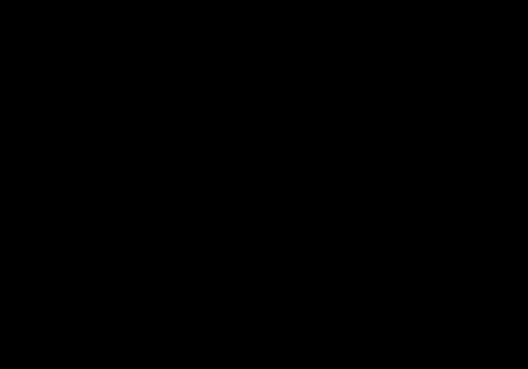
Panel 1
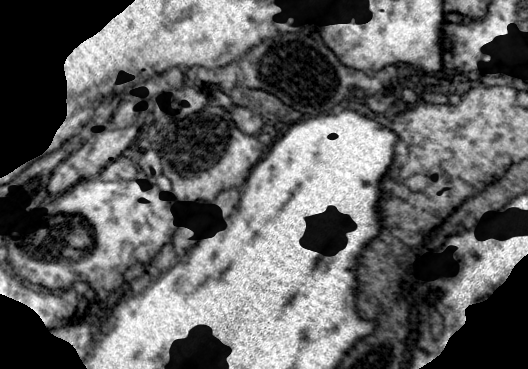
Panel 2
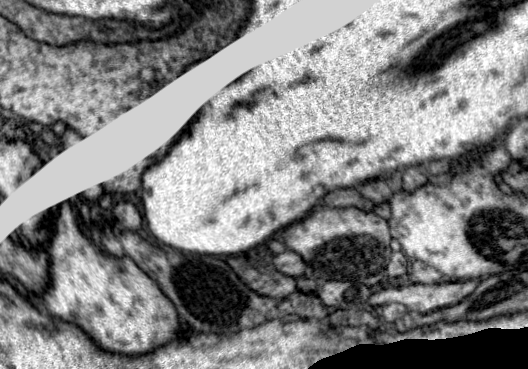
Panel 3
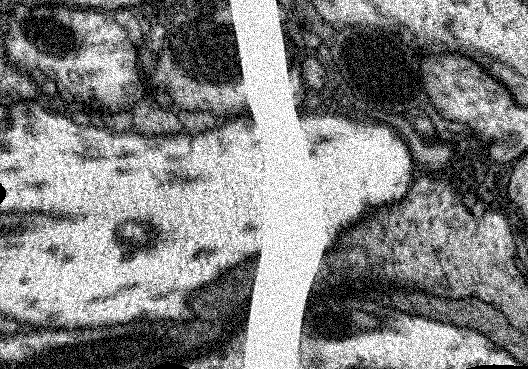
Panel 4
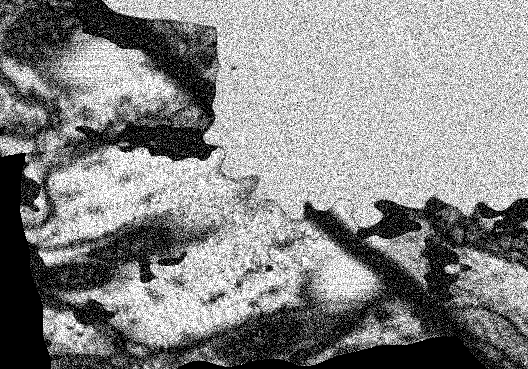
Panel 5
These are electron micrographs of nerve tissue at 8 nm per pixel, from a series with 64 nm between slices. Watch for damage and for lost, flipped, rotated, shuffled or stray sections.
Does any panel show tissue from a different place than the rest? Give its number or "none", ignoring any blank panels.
none

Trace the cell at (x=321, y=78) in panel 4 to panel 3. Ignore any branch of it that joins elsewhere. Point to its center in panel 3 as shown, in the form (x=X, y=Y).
(x=288, y=263)

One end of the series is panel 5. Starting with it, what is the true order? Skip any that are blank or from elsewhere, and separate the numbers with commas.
5, 3, 2, 4

